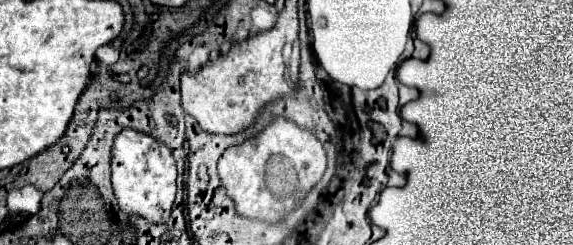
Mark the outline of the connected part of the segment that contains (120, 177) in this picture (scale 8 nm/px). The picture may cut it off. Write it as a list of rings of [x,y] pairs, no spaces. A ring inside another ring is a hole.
[[[123,128],[115,136],[111,148],[111,184],[123,212],[139,214],[149,222],[161,222],[169,218],[175,200],[175,178],[177,166],[173,150],[163,142],[133,128]]]

